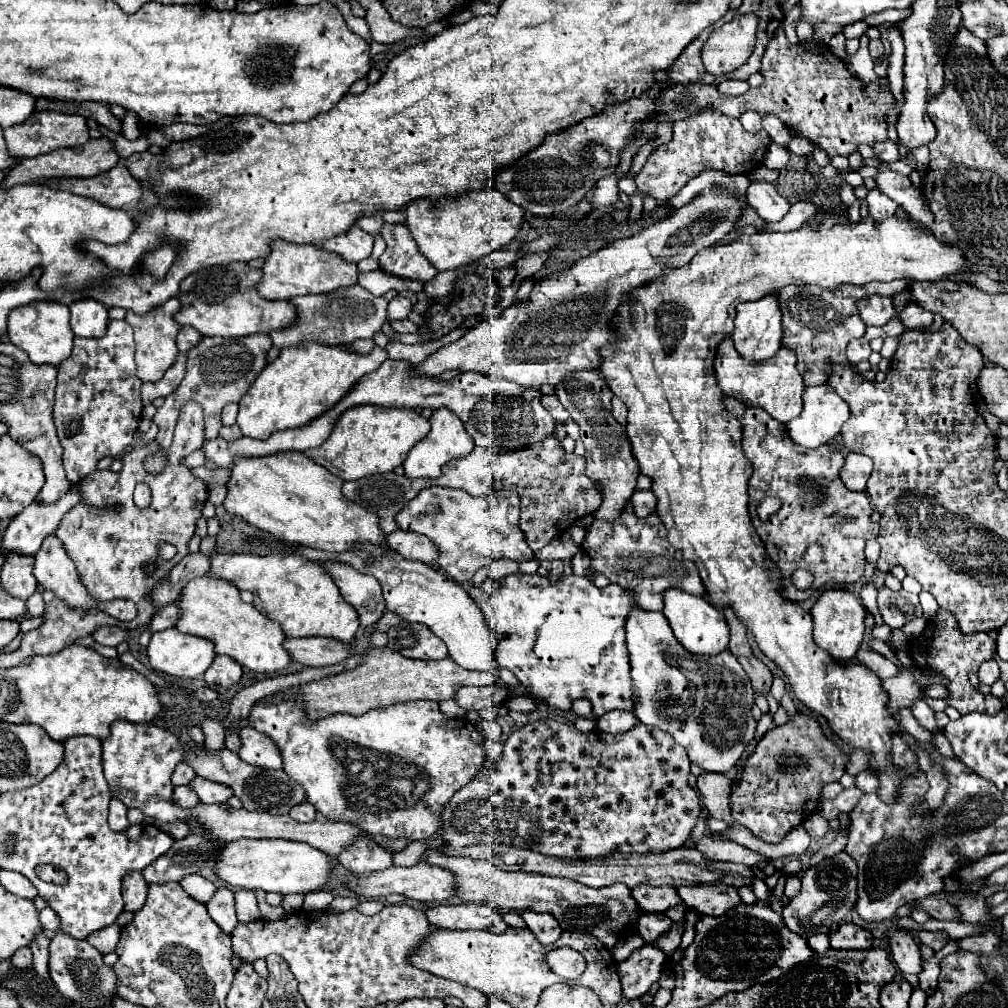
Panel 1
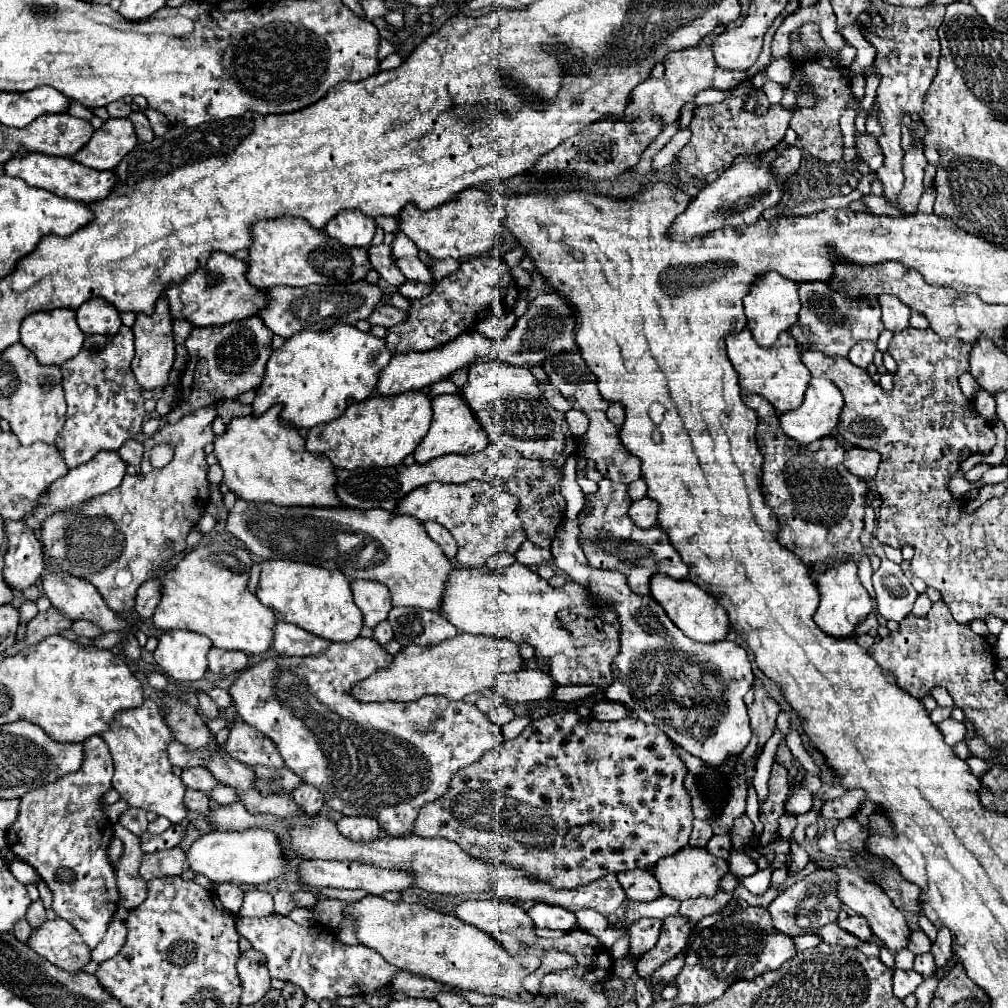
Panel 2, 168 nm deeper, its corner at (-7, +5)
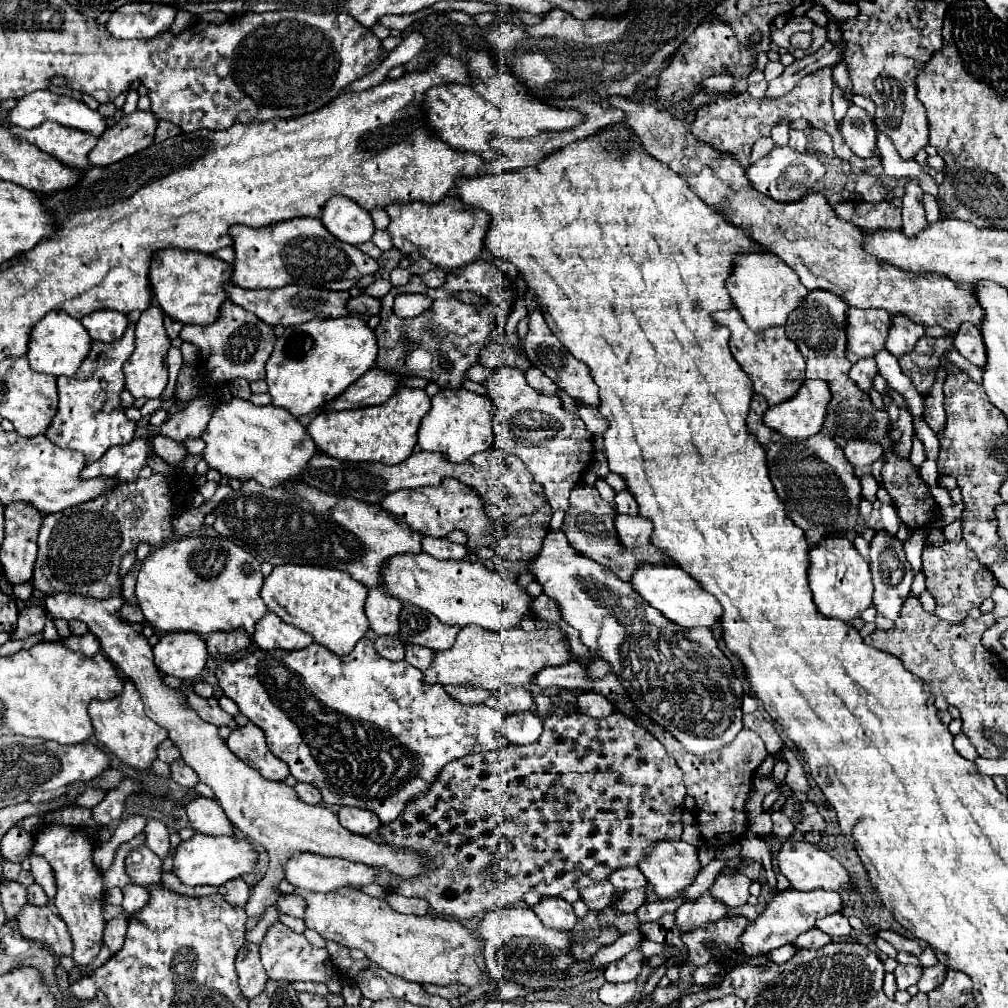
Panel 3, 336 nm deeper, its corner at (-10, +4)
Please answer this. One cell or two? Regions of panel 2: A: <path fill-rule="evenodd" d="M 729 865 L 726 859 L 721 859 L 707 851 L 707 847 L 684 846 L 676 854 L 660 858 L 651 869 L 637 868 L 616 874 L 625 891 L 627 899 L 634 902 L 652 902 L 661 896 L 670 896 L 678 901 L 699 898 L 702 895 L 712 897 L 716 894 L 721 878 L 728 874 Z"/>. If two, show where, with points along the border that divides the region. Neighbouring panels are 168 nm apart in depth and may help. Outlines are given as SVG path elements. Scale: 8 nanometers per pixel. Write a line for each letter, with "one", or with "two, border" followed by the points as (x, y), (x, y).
A: two, border (650, 869), (649, 871), (664, 894)

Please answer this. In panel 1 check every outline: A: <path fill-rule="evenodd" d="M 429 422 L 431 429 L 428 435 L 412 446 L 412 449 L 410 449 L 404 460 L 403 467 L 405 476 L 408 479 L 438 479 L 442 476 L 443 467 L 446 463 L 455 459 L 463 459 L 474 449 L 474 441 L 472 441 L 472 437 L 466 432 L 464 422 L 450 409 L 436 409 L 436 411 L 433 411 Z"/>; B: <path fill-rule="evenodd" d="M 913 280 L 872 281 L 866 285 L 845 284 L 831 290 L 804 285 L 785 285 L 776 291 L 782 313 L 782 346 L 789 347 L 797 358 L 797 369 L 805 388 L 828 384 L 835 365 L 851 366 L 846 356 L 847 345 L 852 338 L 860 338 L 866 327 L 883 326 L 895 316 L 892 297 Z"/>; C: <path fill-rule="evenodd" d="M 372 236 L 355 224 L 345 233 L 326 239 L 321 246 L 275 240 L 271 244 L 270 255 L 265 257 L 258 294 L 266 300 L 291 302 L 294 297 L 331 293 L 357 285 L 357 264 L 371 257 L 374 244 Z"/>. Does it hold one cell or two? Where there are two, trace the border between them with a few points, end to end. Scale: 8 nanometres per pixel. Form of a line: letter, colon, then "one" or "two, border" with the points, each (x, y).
A: one
B: two, border (891, 297), (876, 293), (871, 296), (863, 296), (855, 303), (858, 315), (867, 325)
C: two, border (320, 246), (338, 254), (356, 264)

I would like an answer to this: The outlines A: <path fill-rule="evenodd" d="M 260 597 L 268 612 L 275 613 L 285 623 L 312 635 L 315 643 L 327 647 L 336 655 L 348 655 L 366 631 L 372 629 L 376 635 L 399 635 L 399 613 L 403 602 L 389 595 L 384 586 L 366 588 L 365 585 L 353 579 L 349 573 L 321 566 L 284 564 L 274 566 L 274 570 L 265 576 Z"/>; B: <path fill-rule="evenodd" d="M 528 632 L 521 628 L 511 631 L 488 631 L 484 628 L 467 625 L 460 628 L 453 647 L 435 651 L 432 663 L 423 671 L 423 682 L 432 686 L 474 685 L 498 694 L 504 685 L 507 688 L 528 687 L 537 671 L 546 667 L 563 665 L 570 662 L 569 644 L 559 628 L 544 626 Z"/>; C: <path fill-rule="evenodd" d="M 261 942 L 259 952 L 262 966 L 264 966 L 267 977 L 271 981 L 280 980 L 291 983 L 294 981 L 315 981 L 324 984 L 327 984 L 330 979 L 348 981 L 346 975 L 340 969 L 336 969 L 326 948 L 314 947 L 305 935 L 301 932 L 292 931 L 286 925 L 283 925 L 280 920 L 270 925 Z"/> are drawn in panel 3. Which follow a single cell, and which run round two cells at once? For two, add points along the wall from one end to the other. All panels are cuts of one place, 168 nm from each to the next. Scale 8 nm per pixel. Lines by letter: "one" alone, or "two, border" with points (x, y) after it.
A: two, border (369, 588), (364, 602), (364, 614), (369, 627)
B: one
C: one

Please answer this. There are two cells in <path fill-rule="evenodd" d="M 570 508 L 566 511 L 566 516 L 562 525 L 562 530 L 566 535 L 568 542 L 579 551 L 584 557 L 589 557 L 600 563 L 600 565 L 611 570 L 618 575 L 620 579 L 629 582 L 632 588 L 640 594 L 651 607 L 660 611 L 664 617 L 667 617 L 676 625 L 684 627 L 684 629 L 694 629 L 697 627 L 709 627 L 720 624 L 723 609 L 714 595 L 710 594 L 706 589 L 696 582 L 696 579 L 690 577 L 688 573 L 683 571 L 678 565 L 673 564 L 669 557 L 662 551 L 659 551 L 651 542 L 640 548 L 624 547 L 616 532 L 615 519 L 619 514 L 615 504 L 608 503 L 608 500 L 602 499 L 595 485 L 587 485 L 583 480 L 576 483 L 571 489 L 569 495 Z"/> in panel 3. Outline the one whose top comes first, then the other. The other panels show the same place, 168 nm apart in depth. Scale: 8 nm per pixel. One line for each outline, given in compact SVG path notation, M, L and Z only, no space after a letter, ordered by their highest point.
M583 480L576 483L569 495L570 508L566 511L566 516L562 525L562 530L568 542L579 551L584 557L589 557L600 563L600 565L611 570L620 579L629 582L632 575L640 570L646 563L648 564L671 564L669 557L659 551L651 542L640 548L624 547L616 532L615 519L619 514L615 504L608 503L602 499L595 485L587 485Z
M646 563L636 571L636 574L632 575L629 583L651 607L684 629L712 628L718 623L720 624L723 609L718 599L702 588L696 579L690 577L676 564L652 565Z

